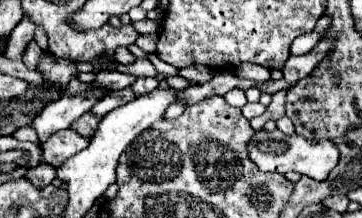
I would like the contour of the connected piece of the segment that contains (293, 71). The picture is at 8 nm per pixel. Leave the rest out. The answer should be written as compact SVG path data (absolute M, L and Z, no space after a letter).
M320 40L318 46L316 46L312 52L308 52L308 54L304 54L304 56L290 56L290 60L286 62L286 66L282 68L284 78L286 78L288 82L292 82L292 84L298 82L298 80L302 80L302 78L312 70L312 66L314 66L316 62L320 62L322 54L326 54L330 48L332 48L332 42L330 42L330 40L328 40L328 42Z

